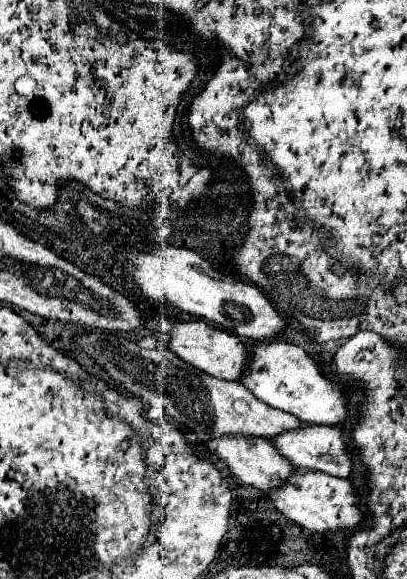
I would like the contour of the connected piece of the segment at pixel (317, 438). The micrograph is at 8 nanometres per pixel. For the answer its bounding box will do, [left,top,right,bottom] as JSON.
[272,426,352,478]

